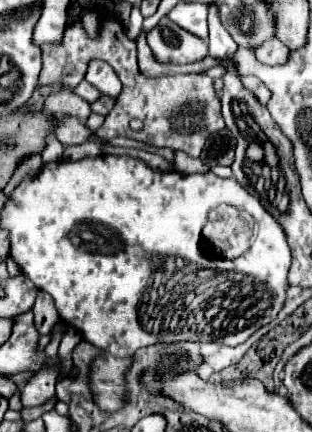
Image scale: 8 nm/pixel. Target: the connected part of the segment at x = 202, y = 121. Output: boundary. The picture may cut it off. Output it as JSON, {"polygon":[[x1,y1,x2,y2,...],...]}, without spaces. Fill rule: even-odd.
{"polygon":[[116,17,102,19,102,31,98,39,90,39,82,23,66,27,62,45,42,45,42,73,40,83,80,83,80,73,86,73,92,59,108,61,108,65,118,73,122,81,122,93,116,98,114,109,105,116,104,123,94,133,96,137,110,141,114,137,130,137,154,147,170,147,174,151,186,151,190,157,200,157,206,137,214,131,224,129,224,119,220,113,220,99,214,91,214,81,206,75,170,75,170,77,146,77,138,71,136,63,136,43,124,33,124,27],[140,119,144,123,142,131,132,131,130,121]]}

